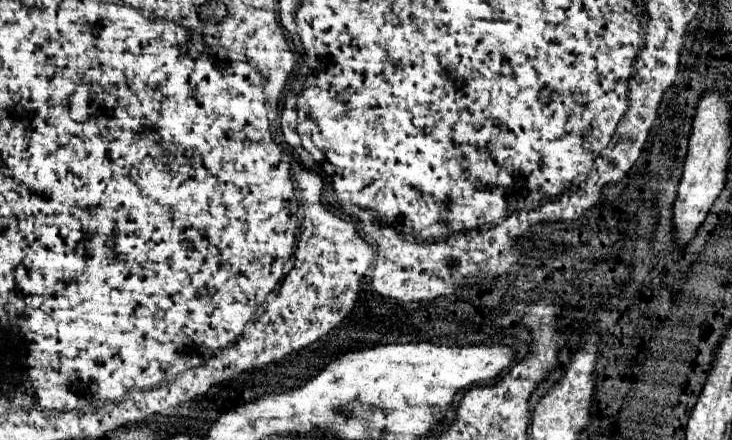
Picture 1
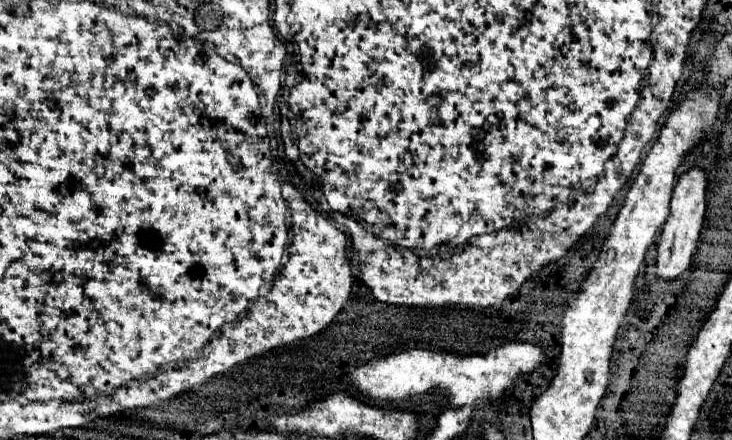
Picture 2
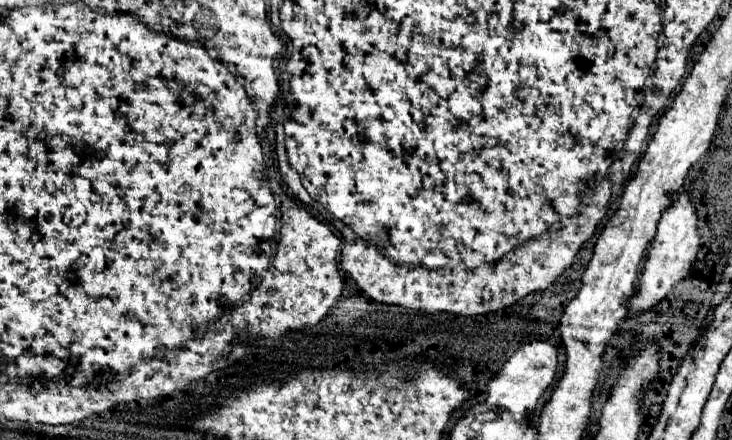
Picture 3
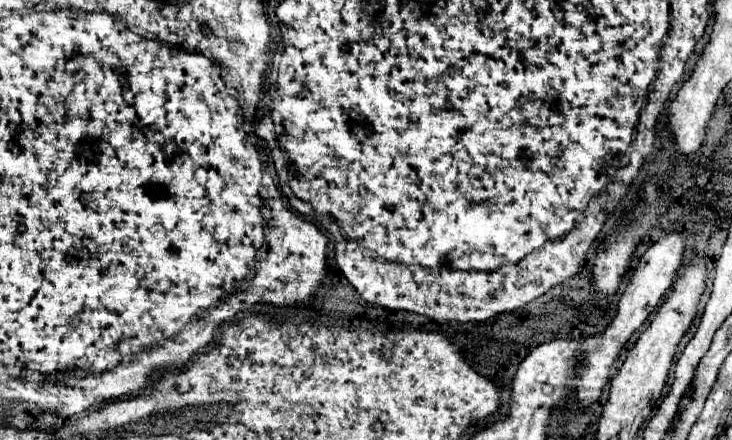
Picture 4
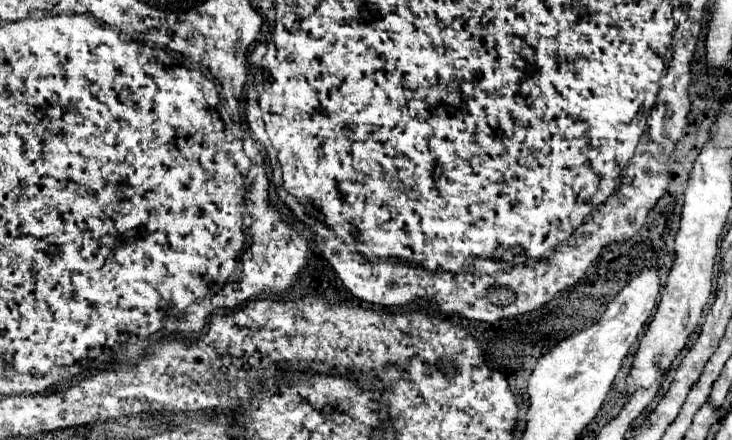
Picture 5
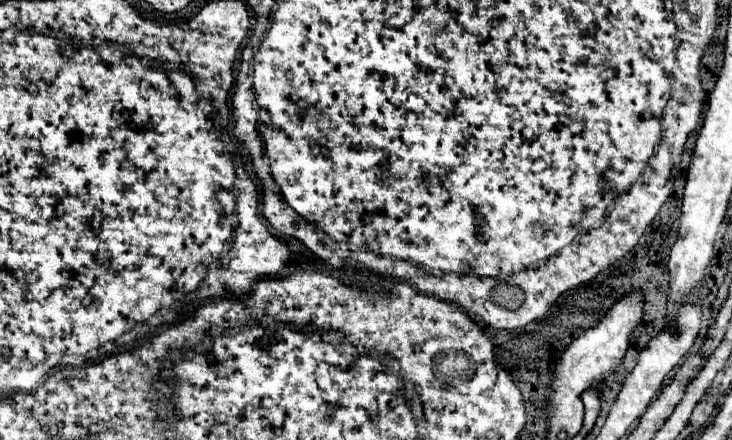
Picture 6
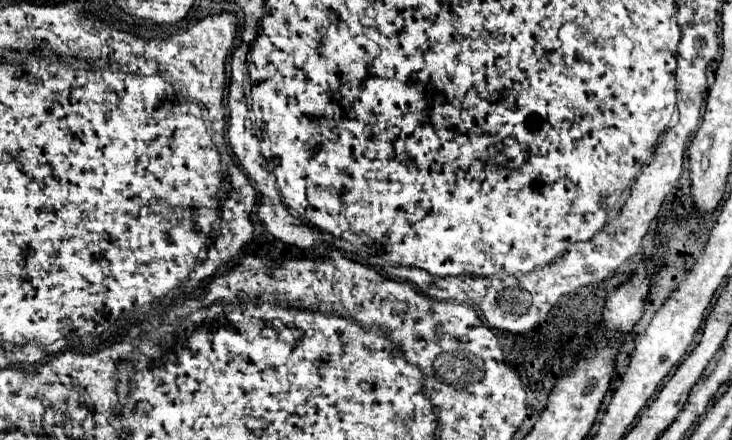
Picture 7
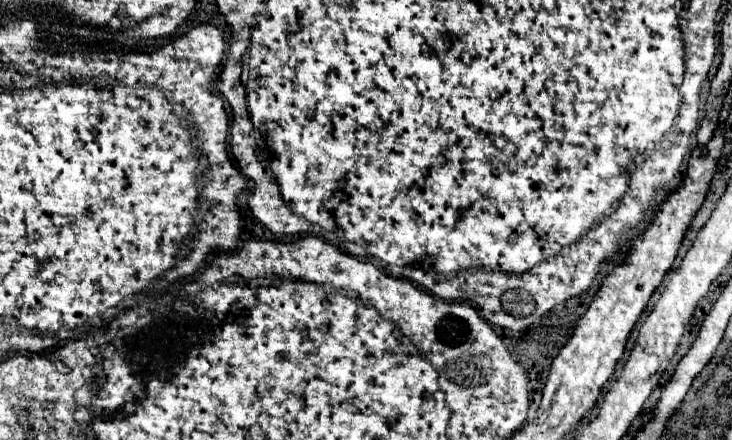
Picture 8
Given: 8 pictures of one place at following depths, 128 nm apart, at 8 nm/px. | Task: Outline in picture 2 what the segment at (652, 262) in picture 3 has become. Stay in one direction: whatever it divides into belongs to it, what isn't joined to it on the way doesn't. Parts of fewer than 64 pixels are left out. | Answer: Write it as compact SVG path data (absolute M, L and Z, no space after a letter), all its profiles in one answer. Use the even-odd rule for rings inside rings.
M700 166L690 168L684 176L680 176L678 184L672 192L670 202L670 216L664 222L662 236L658 242L658 258L656 258L656 274L664 280L672 280L680 276L692 262L706 214L706 190L708 190L708 174Z

